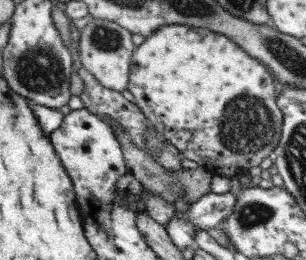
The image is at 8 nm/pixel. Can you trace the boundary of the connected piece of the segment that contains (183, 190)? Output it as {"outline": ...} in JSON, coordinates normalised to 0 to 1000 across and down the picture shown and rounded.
{"outline":[[[366,473],[363,496],[369,496],[373,523],[392,550],[415,665],[428,669],[441,692],[454,696],[464,719],[484,727],[484,735],[510,742],[510,750],[533,762],[556,785],[582,765],[582,758],[608,758],[614,781],[627,785],[654,765],[660,750],[686,738],[690,665],[667,654],[657,638],[631,650],[631,658],[608,658],[605,650],[595,650],[592,658],[572,658],[572,665],[552,665],[552,658],[539,658],[533,642],[520,642],[520,635],[513,635],[507,619],[487,604],[487,592],[474,588],[474,581],[454,573],[451,565],[441,565],[425,546],[418,519],[405,512],[405,496],[399,496],[392,481]]]}

